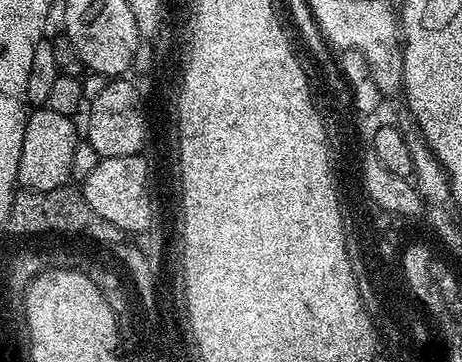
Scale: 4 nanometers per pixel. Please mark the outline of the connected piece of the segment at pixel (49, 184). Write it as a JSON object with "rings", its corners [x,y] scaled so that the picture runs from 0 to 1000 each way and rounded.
{"rings":[[[76,298],[56,318],[41,445],[43,517],[61,525],[121,525],[156,500],[158,420],[175,390],[173,362],[171,370],[162,362],[158,340],[152,323],[104,298]]]}

